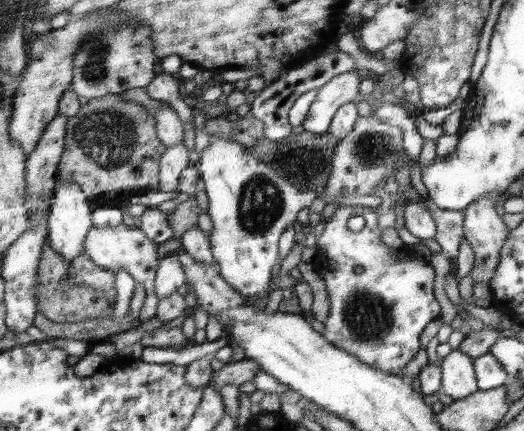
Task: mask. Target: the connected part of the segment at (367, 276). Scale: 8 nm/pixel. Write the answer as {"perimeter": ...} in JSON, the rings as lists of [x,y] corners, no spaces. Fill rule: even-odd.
{"perimeter":[[[363,205],[341,206],[337,211],[334,210],[321,236],[316,239],[316,256],[312,260],[312,266],[324,279],[329,300],[329,313],[321,332],[325,339],[348,354],[353,354],[360,362],[366,363],[366,366],[384,370],[388,374],[400,374],[420,350],[420,334],[432,320],[438,318],[440,306],[434,298],[434,268],[421,256],[414,258],[405,247],[399,251],[389,248],[380,239],[379,214],[378,210]],[[352,216],[365,218],[361,231],[348,229],[346,224]],[[401,251],[406,251],[409,255],[400,254],[396,258],[394,253]],[[358,266],[362,268],[362,272],[356,272]]]}

